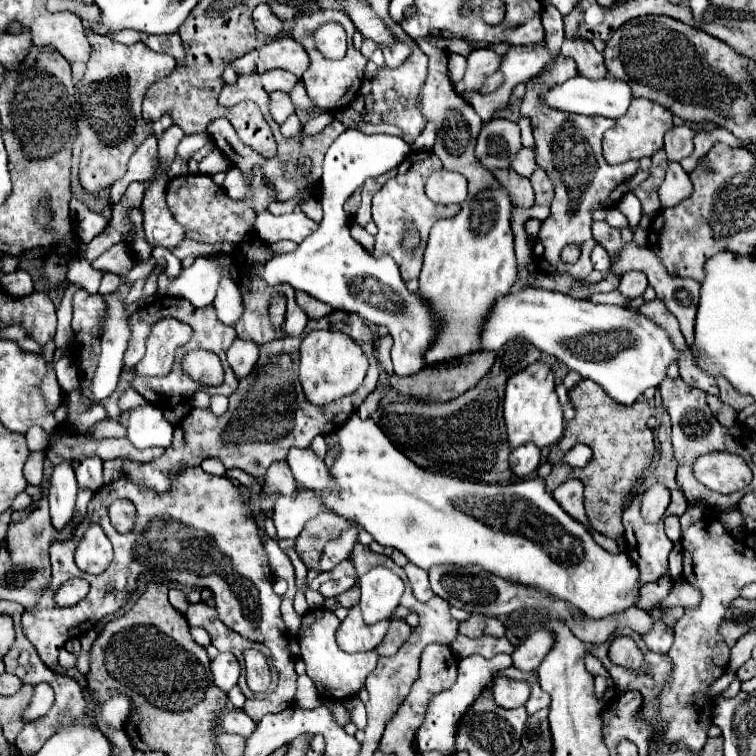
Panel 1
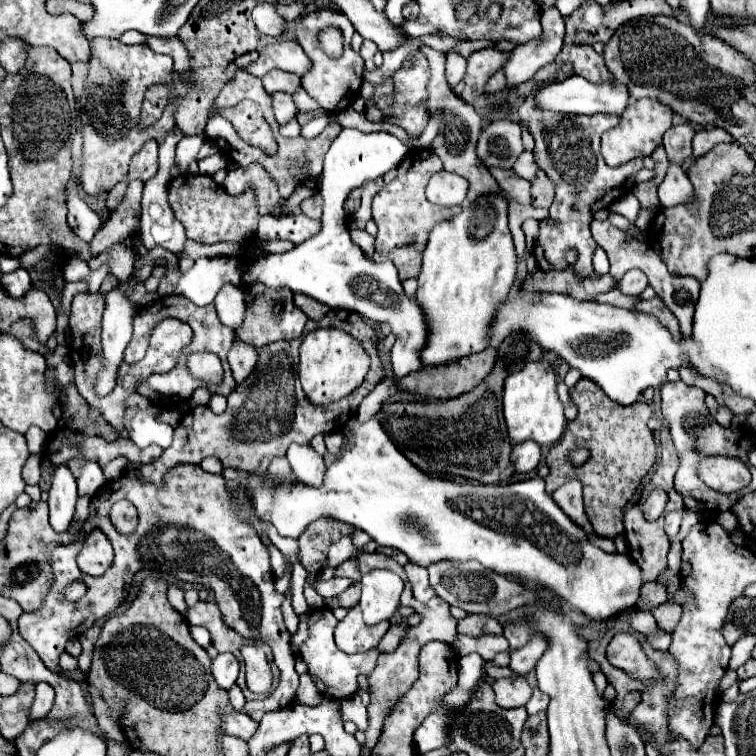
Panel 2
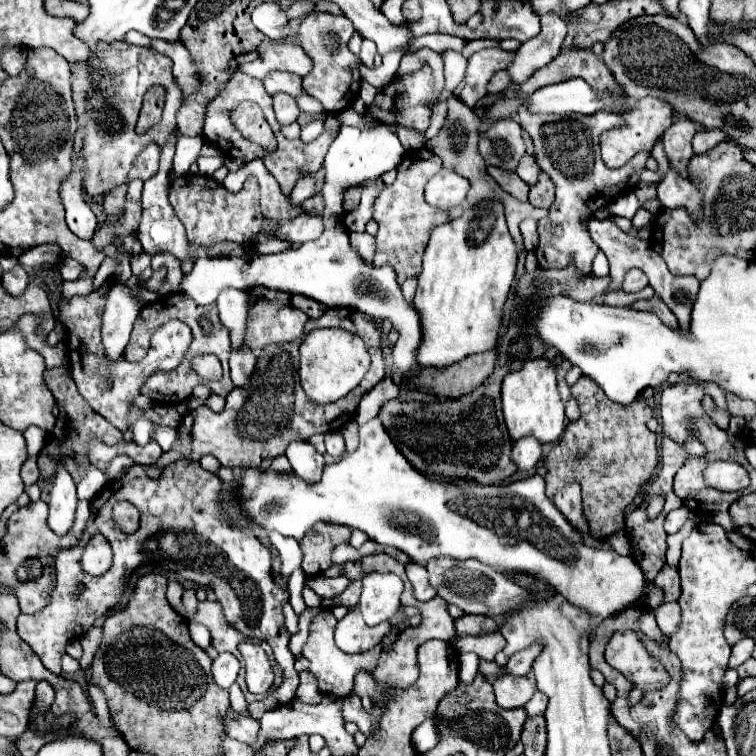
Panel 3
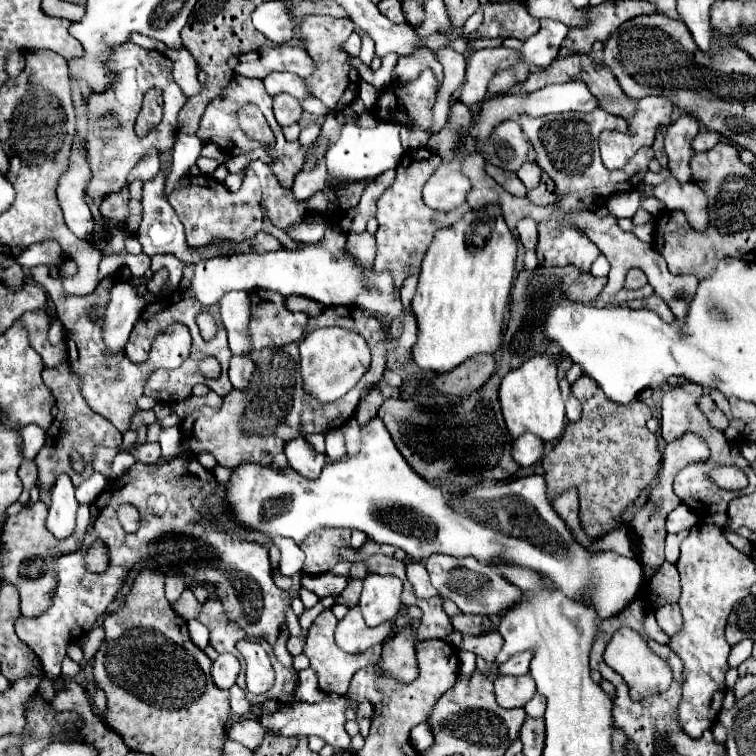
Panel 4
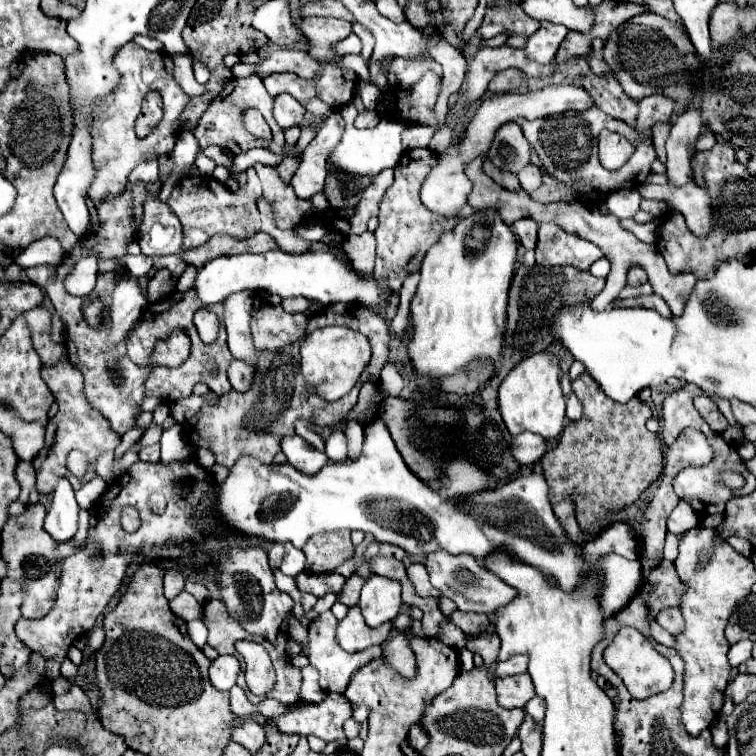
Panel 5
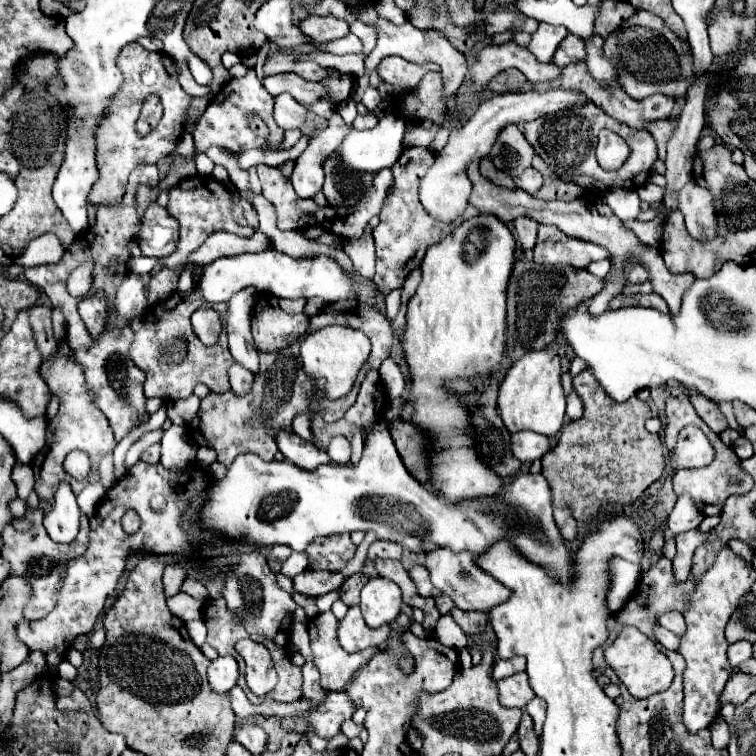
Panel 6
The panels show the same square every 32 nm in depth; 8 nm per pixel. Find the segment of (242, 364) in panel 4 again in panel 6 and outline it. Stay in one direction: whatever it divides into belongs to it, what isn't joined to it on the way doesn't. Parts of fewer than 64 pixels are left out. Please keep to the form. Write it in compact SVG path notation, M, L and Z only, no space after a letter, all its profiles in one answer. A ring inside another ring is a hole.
M234 364L234 366L228 370L228 374L230 374L232 392L234 392L236 396L244 396L244 394L250 392L252 382L254 382L254 374L252 374L250 370L242 368L240 364Z

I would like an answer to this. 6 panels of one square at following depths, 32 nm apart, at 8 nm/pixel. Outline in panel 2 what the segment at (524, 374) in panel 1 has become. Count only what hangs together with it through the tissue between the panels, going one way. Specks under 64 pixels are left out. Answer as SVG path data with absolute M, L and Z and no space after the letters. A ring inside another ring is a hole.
M538 360L526 364L520 372L514 372L504 380L504 420L508 426L508 436L512 444L522 440L536 440L540 446L554 444L560 440L566 426L564 406L558 400L556 376L548 362Z

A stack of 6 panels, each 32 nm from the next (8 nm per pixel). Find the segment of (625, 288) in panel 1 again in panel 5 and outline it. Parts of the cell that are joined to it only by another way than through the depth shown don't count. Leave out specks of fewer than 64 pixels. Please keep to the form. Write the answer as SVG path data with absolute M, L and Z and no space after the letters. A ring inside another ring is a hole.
M632 266L630 270L628 270L628 284L630 286L640 286L640 284L644 284L648 278L646 278L646 272L640 268L640 266Z

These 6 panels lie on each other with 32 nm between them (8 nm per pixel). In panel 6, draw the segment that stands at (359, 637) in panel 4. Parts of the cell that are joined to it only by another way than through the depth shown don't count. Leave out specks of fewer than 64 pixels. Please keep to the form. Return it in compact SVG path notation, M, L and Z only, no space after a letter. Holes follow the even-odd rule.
M354 606L348 610L348 614L342 618L340 626L338 626L338 640L340 640L340 646L348 652L360 652L368 646L382 646L386 644L388 636L390 636L392 628L390 624L384 624L376 630L368 628L362 614L360 614L360 608Z

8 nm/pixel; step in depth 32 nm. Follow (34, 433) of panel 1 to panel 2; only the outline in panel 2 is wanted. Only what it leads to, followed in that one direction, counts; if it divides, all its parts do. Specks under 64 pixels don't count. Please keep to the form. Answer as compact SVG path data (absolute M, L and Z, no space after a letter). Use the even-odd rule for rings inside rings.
M32 426L32 428L28 428L28 432L26 432L24 436L26 436L26 440L28 440L28 450L30 450L30 454L40 454L40 452L44 452L44 448L46 448L46 432L44 432L44 430Z

